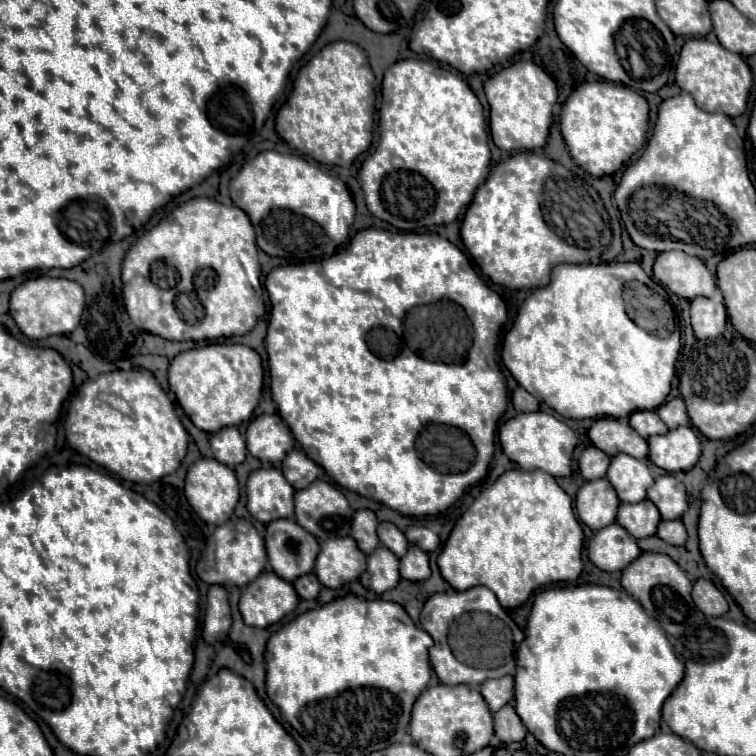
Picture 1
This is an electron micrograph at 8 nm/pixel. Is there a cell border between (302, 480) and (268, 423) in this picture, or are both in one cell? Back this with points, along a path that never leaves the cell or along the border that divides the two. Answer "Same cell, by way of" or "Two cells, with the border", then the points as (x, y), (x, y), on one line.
Two cells, with the border (280, 469), (283, 460), (287, 457), (287, 454), (290, 453), (290, 451), (296, 447)

